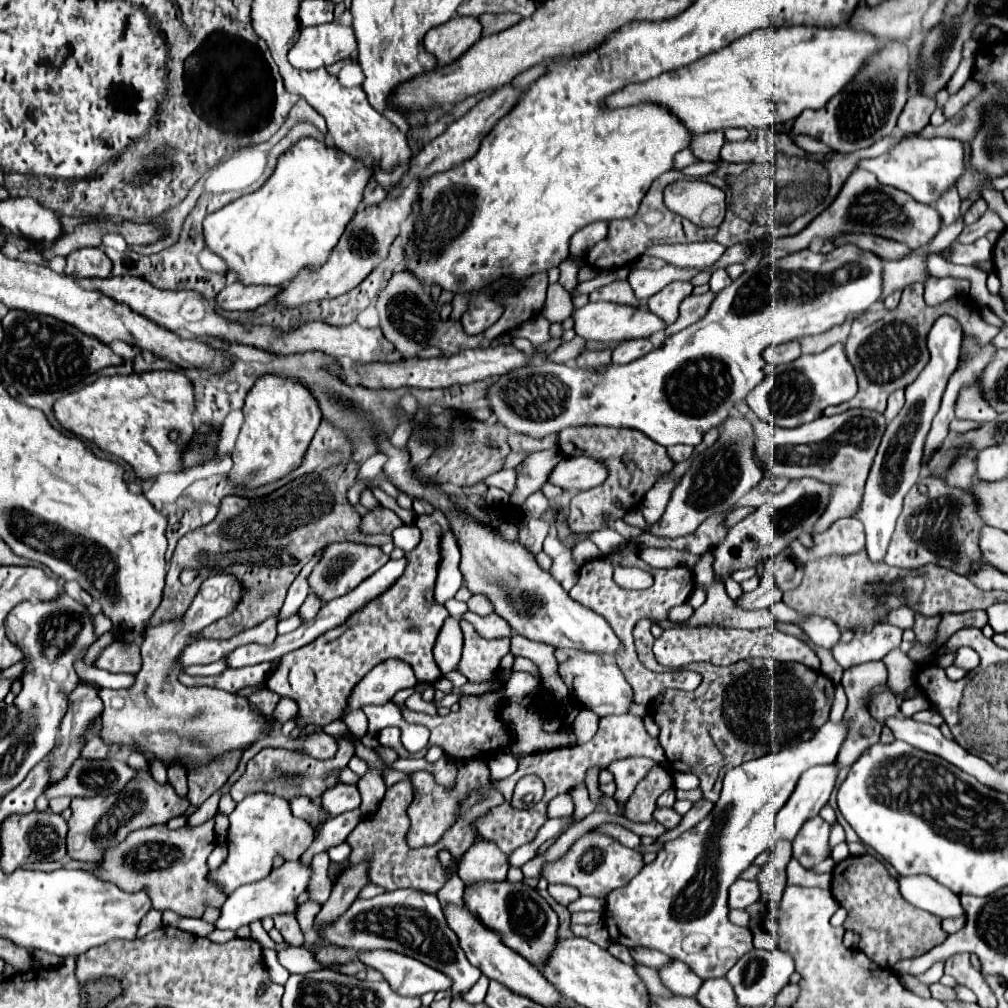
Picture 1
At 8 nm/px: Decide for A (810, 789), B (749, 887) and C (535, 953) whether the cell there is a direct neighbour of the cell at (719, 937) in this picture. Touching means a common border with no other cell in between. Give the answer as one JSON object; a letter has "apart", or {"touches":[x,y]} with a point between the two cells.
{"A":{"touches":[795,787]},"B":{"touches":[728,893]},"C":"apart"}

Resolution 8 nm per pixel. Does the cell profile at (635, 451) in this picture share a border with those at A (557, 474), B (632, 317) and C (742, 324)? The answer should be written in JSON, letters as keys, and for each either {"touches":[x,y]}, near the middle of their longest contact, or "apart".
{"A":{"touches":[595,460]},"B":"apart","C":{"touches":[617,428]}}

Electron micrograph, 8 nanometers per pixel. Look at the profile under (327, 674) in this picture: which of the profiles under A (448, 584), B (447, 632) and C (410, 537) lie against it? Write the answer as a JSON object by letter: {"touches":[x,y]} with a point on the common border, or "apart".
{"A":{"touches":[437,571]},"B":{"touches":[433,647]},"C":{"touches":[420,537]}}

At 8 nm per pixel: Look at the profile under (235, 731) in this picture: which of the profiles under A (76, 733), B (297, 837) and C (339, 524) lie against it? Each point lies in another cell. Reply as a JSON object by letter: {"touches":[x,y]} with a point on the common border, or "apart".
{"A":{"touches":[101,701]},"B":"apart","C":{"touches":[195,597]}}

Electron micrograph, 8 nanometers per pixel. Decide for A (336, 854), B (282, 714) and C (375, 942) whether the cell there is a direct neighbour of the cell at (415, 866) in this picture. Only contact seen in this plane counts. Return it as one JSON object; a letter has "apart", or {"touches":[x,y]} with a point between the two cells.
{"A":{"touches":[347,857]},"B":"apart","C":{"touches":[412,889]}}

